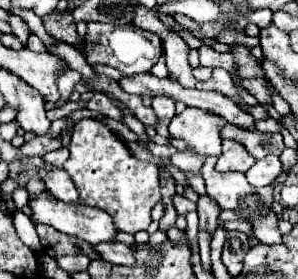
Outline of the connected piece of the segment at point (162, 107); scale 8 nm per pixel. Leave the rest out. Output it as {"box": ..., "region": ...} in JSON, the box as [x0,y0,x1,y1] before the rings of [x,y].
{"box":[151,96,175,136],"region":[[[155,96],[153,102],[151,102],[151,108],[157,116],[157,124],[155,124],[155,130],[157,134],[161,136],[167,136],[167,126],[169,126],[169,120],[175,116],[175,102],[165,98],[165,96]]]}

